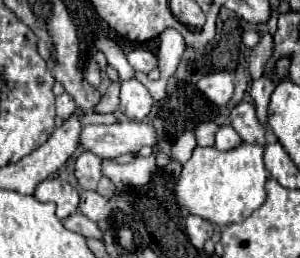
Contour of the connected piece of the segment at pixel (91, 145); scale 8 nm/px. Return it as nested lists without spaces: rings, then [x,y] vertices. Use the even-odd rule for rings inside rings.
[[[125,121],[125,123],[115,123],[115,125],[85,125],[82,128],[79,143],[85,151],[95,153],[101,159],[115,159],[123,153],[137,153],[145,145],[153,145],[157,141],[155,129],[149,123],[143,121]]]

